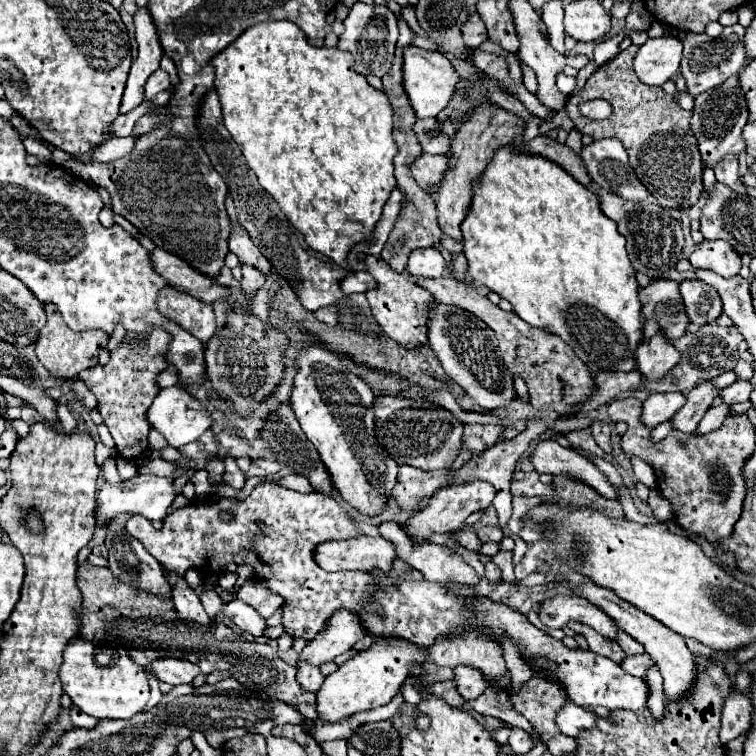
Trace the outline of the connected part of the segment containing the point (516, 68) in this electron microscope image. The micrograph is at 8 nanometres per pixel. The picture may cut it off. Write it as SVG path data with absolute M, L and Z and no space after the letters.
M479 47L479 49L473 49L473 65L479 67L481 71L485 71L487 75L499 79L503 83L503 87L527 107L529 113L537 115L539 119L553 117L551 109L541 105L539 99L523 87L523 83L521 83L521 61L519 61L517 53L491 55Z

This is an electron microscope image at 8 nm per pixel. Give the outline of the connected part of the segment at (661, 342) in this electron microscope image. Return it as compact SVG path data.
M657 333L637 347L635 359L637 371L643 375L643 379L659 381L671 367L679 363L679 351L675 351L675 347L661 333Z

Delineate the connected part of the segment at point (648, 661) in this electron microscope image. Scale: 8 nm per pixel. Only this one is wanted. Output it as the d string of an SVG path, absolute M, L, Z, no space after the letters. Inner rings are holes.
M643 653L643 655L631 655L631 657L623 659L623 667L629 669L629 673L637 675L637 677L645 677L647 671L649 671L649 667L653 667L653 665L655 663L653 663L653 659L647 653Z

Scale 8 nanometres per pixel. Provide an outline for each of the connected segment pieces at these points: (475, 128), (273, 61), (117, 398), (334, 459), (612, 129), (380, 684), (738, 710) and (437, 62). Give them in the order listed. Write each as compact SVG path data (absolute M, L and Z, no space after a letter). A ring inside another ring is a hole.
M481 105L479 109L473 111L471 121L467 121L461 131L457 133L455 141L453 141L453 157L451 157L451 173L447 173L447 177L443 179L439 193L435 195L435 203L437 203L437 213L439 213L439 227L445 235L453 237L455 241L461 241L461 221L463 221L463 213L467 213L467 203L471 201L471 181L473 177L477 177L479 171L485 169L487 161L491 161L495 149L499 149L499 145L507 145L507 141L519 141L523 133L523 121L519 117L515 117L513 113L501 109L501 107L493 107L493 105Z
M265 21L265 23L249 27L231 45L227 45L223 51L219 51L211 59L211 63L215 67L215 89L219 93L219 101L223 107L225 127L231 133L231 137L235 139L235 143L239 145L247 165L257 175L261 187L277 201L277 205L281 207L281 211L285 213L289 223L303 233L305 243L313 251L327 255L335 263L345 267L345 257L347 257L349 249L359 241L371 239L373 227L381 219L381 209L383 209L385 201L389 199L391 189L397 187L397 179L393 175L393 159L395 159L399 147L393 137L393 113L391 113L391 105L389 105L385 93L377 91L373 85L369 85L369 81L361 73L355 71L353 55L349 51L343 51L339 47L313 47L307 41L305 33L291 21Z
M155 325L145 335L145 341L125 341L123 345L115 347L111 351L111 359L107 365L95 365L91 369L85 369L79 373L79 379L89 387L89 391L97 397L97 409L101 411L105 425L109 427L109 433L115 439L117 451L123 459L139 461L147 457L149 443L147 435L151 431L151 425L147 421L147 411L161 391L157 385L159 373L165 371L167 359L165 353L169 349L171 335Z
M315 345L301 347L289 397L291 407L303 433L327 465L335 489L345 501L367 515L377 515L383 509L399 469L375 439L373 399L371 387L349 369L343 369L335 355Z
M637 45L621 51L613 61L601 65L585 83L579 93L569 95L567 99L567 113L569 119L583 135L593 135L593 139L615 137L619 139L631 159L631 165L649 189L649 193L663 205L663 207L677 207L687 209L697 203L701 197L701 157L697 149L697 141L691 133L689 119L691 111L679 107L671 95L667 95L661 87L643 85L633 71L633 57L637 53ZM589 99L607 99L613 105L613 115L605 121L593 121L581 115L579 105Z
M379 639L375 645L343 663L335 673L327 675L317 691L317 719L325 723L345 721L359 711L369 711L387 705L399 691L401 683L409 677L411 663L423 663L423 651L403 639Z
M731 691L725 697L721 711L721 733L719 733L723 745L727 745L731 739L739 737L751 727L751 713L753 713L753 703L747 695Z
M407 45L403 49L403 89L417 117L435 117L443 107L447 107L457 81L459 75L443 53L427 51L417 45Z

